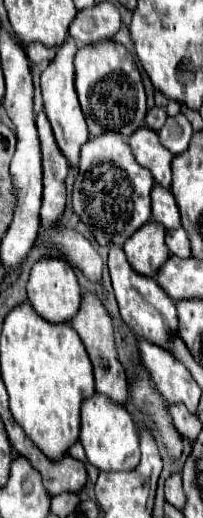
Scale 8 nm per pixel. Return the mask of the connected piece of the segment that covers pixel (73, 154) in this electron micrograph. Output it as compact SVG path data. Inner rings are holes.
M69 36L67 42L63 42L63 46L57 48L57 56L49 62L49 66L41 74L41 90L43 90L45 114L47 114L49 122L51 122L55 140L57 140L61 152L65 154L67 162L71 166L79 164L79 148L81 148L81 144L85 144L89 140L87 122L85 122L85 116L81 112L79 96L77 96L77 90L75 90L75 66L73 66L75 52L77 52L77 42Z

